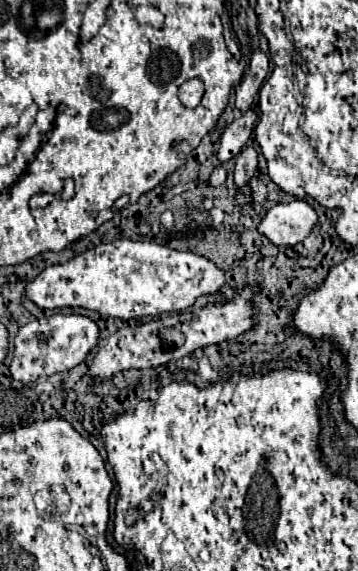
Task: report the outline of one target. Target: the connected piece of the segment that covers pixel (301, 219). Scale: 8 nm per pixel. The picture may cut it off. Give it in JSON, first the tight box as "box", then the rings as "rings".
{"box":[257,199,315,245],"rings":[[[295,199],[287,205],[279,203],[271,207],[257,229],[275,245],[297,245],[311,233],[315,221],[315,209],[301,199]]]}

